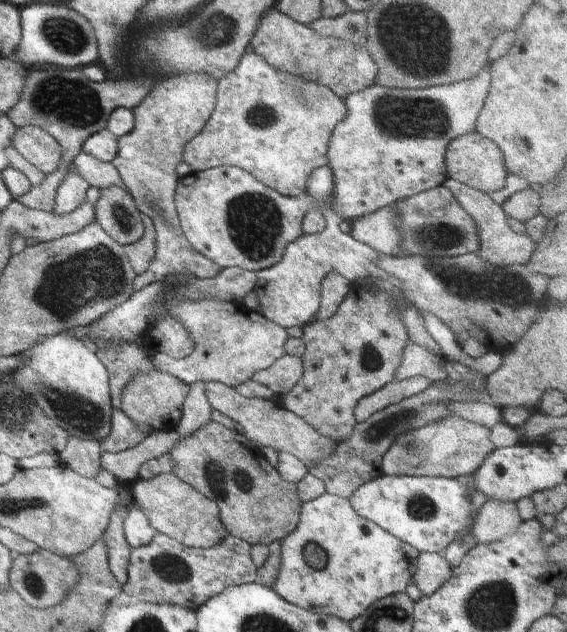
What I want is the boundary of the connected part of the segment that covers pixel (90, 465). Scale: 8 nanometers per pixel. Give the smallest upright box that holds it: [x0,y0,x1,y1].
[58,436,102,478]

